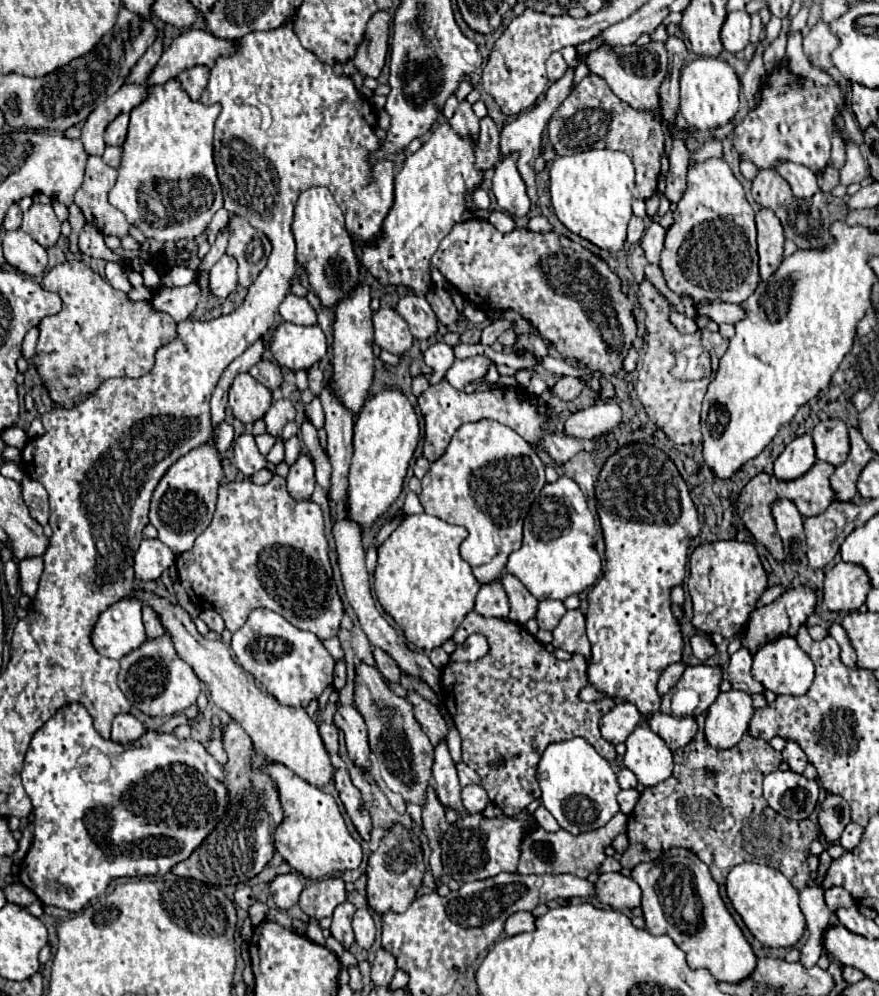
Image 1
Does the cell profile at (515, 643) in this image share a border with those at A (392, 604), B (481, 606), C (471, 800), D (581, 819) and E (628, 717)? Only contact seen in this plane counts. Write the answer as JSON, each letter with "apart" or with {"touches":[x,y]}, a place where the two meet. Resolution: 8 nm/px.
{"A":{"touches":[461,623]},"B":{"touches":[490,616]},"C":{"touches":[486,791]},"D":{"touches":[565,741]},"E":{"touches":[599,723]}}

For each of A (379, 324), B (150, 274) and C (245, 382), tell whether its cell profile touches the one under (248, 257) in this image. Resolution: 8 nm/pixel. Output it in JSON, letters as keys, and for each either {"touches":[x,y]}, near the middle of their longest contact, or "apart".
{"A":"apart","B":"apart","C":"apart"}

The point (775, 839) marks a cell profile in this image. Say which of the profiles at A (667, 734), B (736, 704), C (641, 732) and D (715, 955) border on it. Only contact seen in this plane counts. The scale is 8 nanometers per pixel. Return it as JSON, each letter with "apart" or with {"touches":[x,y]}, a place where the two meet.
{"A":{"touches":[684,745]},"B":{"touches":[722,749]},"C":{"touches":[671,773]},"D":{"touches":[692,853]}}

